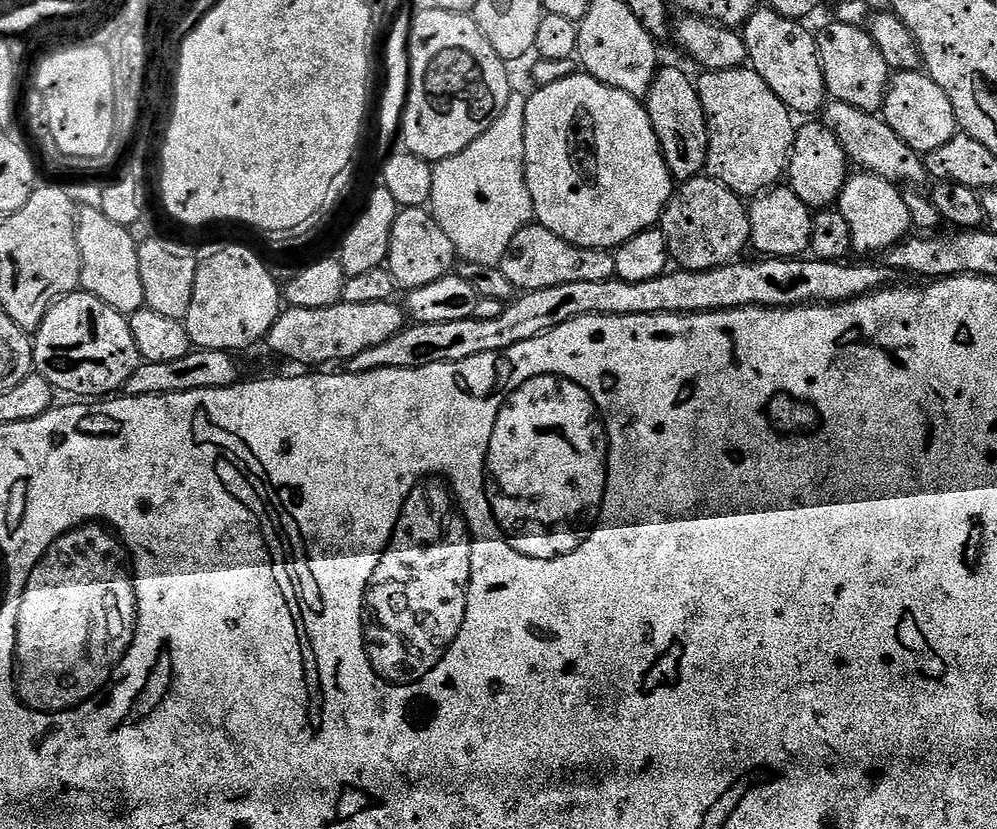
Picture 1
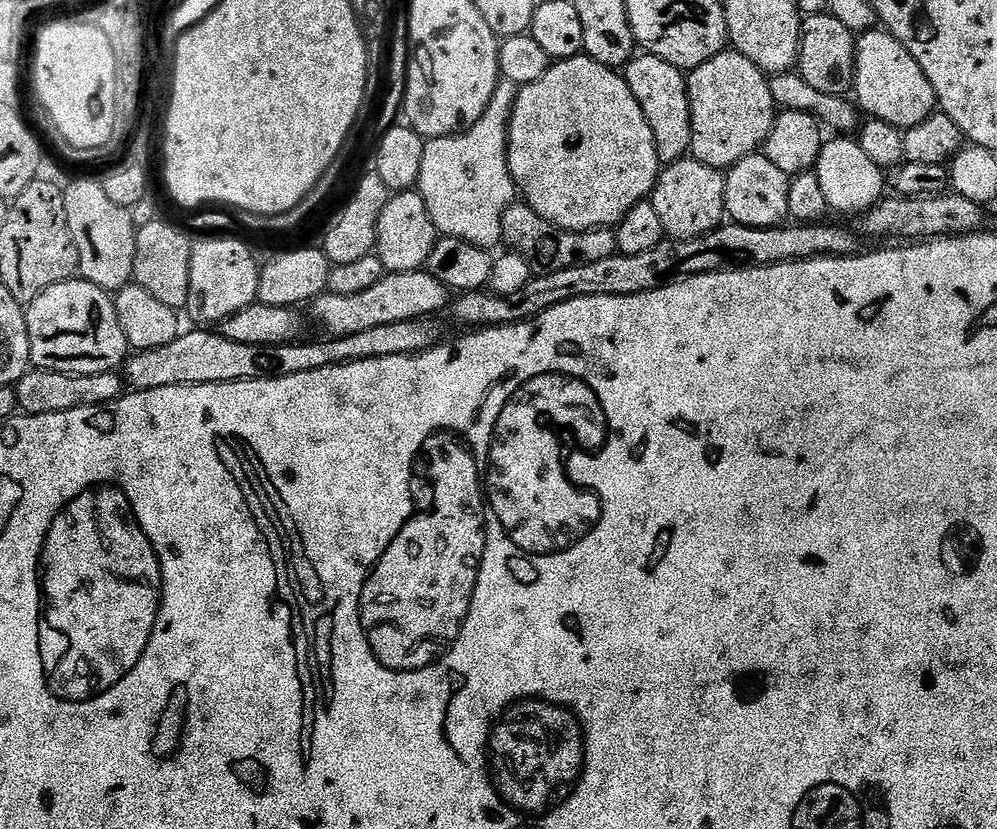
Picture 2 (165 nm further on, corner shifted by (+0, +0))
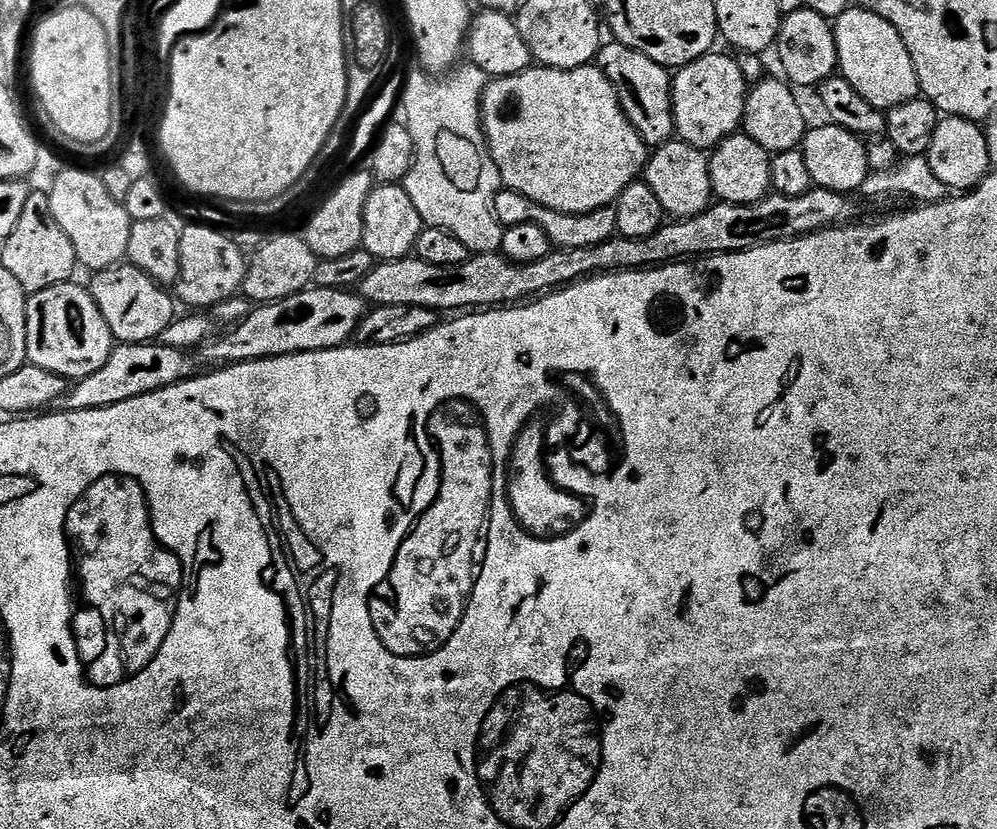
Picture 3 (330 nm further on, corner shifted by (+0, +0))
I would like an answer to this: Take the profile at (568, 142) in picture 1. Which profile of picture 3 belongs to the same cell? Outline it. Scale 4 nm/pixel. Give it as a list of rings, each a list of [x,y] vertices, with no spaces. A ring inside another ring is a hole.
[[[533,66],[522,74],[493,79],[480,101],[480,118],[484,121],[484,136],[488,139],[488,149],[500,171],[503,187],[509,192],[517,192],[530,198],[530,202],[538,202],[538,206],[546,206],[562,214],[586,214],[599,208],[613,207],[617,198],[622,194],[622,190],[626,190],[626,186],[637,183],[641,179],[650,155],[648,145],[640,137],[638,130],[634,130],[634,126],[628,121],[628,115],[622,110],[614,86],[596,66],[571,68],[565,72],[557,68]]]

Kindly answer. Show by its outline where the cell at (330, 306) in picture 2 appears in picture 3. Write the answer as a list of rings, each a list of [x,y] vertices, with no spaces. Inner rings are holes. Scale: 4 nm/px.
[[[309,286],[298,294],[291,295],[288,299],[279,300],[272,304],[257,305],[252,311],[249,311],[247,319],[245,319],[242,323],[235,325],[230,331],[227,331],[230,333],[228,333],[226,336],[220,339],[219,337],[217,337],[216,339],[209,341],[207,344],[201,347],[198,350],[198,360],[200,356],[201,362],[204,364],[208,364],[204,366],[214,368],[217,366],[227,366],[230,364],[243,364],[246,361],[252,360],[264,360],[276,356],[289,356],[290,353],[296,352],[318,352],[322,349],[343,347],[355,335],[358,322],[360,322],[362,317],[365,316],[367,309],[367,301],[364,300],[364,298],[360,296],[359,293],[345,289],[330,290],[328,287]]]

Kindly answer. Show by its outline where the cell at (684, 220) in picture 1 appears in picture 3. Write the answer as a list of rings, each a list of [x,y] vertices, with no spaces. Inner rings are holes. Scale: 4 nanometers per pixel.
[[[673,138],[649,155],[642,173],[643,179],[654,190],[662,210],[676,220],[689,220],[702,214],[713,203],[714,193],[710,182],[710,156],[703,148],[695,148],[685,140]]]

